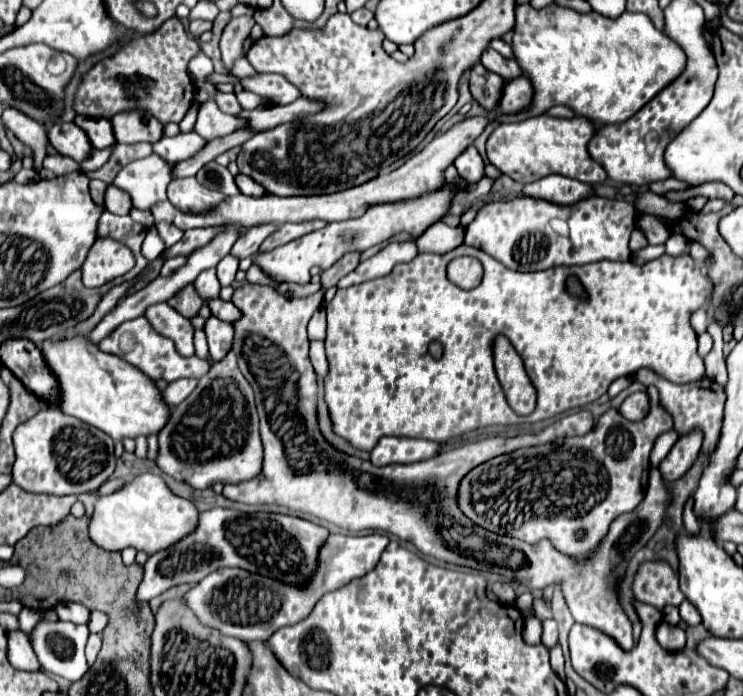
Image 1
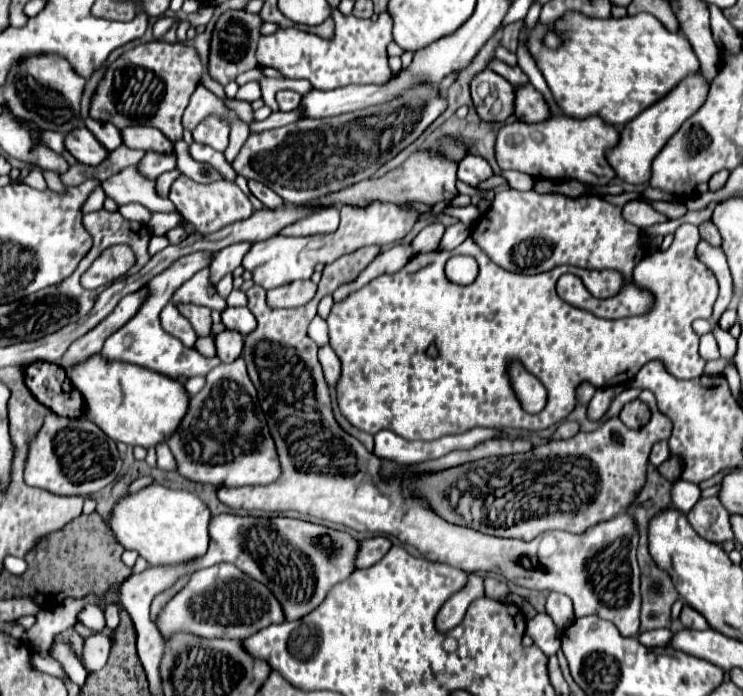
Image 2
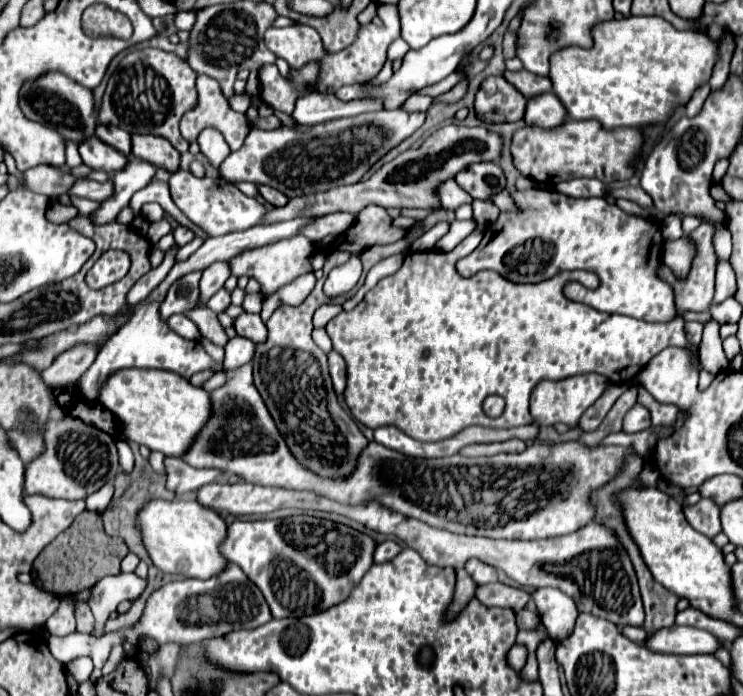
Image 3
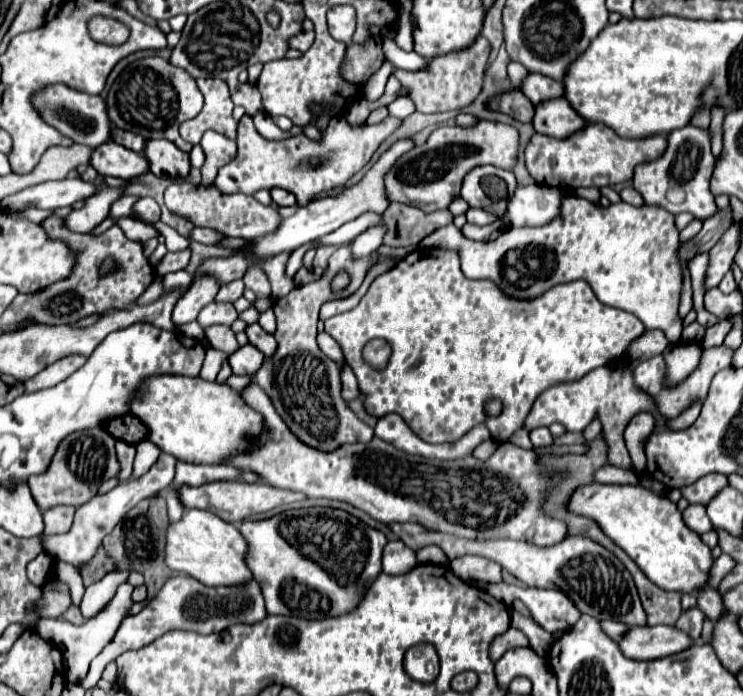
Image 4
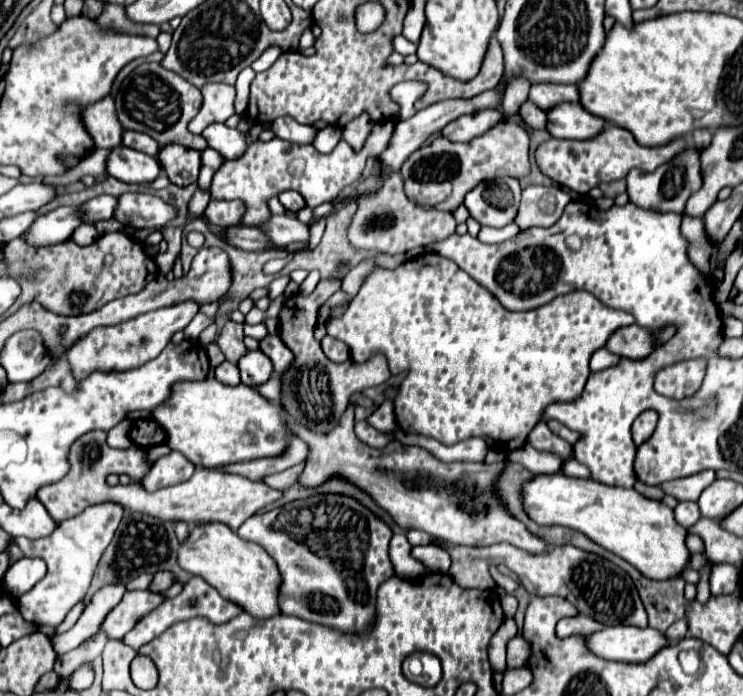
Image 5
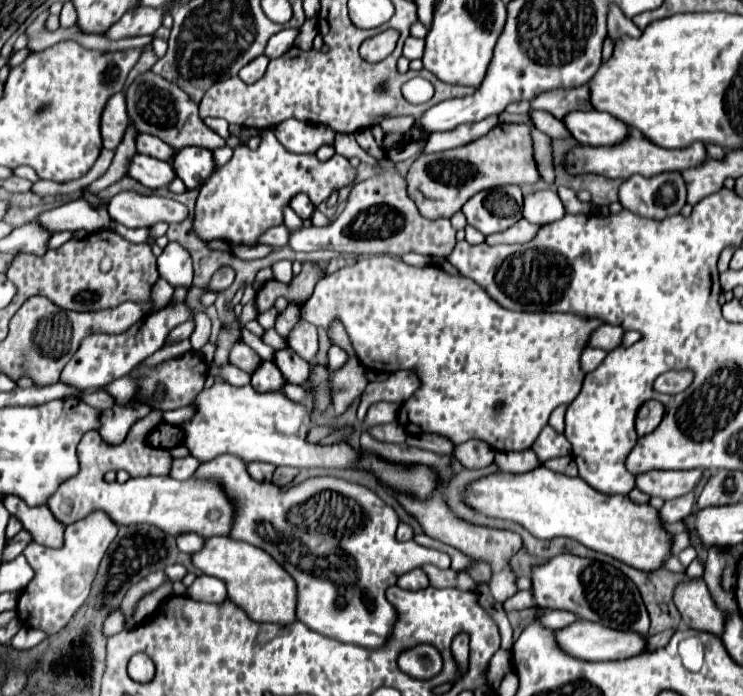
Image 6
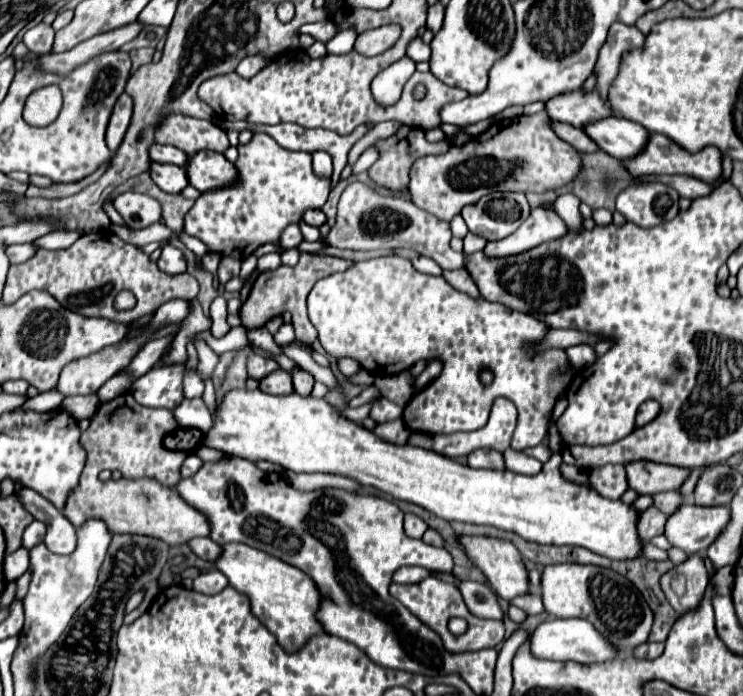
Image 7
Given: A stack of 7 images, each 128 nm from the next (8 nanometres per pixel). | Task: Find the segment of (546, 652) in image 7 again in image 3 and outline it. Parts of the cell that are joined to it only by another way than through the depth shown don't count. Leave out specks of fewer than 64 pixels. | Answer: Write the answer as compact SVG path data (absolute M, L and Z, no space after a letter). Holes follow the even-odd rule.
M674 624L652 632L644 646L660 654L714 654L720 642L710 632Z

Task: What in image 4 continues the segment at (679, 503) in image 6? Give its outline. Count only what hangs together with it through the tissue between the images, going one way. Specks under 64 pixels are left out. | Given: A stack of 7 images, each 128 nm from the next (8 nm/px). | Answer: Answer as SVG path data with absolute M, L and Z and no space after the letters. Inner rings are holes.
M690 504L684 512L682 512L682 518L684 518L684 524L696 532L696 534L704 534L708 530L712 530L712 522L708 520L706 516L706 508L704 504Z

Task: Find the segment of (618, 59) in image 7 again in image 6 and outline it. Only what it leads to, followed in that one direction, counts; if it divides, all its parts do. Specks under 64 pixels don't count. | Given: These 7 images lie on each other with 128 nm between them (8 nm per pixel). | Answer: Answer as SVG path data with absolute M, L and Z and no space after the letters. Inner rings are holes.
M616 6L608 12L608 36L612 42L618 42L622 36L640 36L642 30L634 26L632 20L628 20Z

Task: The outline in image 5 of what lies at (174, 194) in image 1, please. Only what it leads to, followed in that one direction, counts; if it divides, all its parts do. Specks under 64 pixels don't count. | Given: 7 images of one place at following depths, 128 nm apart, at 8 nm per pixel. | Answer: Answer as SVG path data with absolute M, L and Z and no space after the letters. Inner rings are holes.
M210 200L206 206L206 218L212 224L218 224L222 228L234 226L240 222L242 214L244 214L244 204L240 200L232 200L232 202L220 202L220 200ZM288 212L284 216L272 214L264 228L268 230L270 240L278 246L290 246L294 242L302 242L306 246L310 244L310 228L304 222L300 222L294 214Z

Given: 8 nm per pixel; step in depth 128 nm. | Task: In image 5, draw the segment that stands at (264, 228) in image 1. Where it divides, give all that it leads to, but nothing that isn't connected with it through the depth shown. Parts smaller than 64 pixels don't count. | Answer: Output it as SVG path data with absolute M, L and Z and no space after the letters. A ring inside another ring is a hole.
M188 300L188 302L180 302L168 308L148 312L124 324L94 328L86 336L82 336L66 354L74 378L84 380L92 372L120 372L120 370L132 370L146 364L148 360L156 358L164 350L164 346L170 342L174 332L184 330L190 324L190 320L198 314L198 308L200 306L196 302Z

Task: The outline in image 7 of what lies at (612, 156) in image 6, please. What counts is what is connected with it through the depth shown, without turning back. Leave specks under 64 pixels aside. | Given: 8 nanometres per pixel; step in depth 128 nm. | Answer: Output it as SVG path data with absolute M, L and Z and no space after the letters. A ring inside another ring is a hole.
M652 134L650 142L646 144L644 152L638 154L636 158L624 162L626 170L632 176L644 176L644 174L686 174L698 180L704 180L708 184L716 184L718 180L722 180L722 152L718 148L702 148L696 154L684 152L684 148L680 148L678 144L672 144L672 140L668 140L668 136L660 136L660 134Z

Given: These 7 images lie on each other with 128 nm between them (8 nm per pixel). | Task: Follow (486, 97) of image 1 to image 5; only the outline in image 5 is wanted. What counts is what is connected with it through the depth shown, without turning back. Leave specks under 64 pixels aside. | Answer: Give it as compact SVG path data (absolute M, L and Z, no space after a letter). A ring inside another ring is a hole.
M530 100L520 108L520 116L522 116L524 122L526 122L528 126L532 126L534 130L546 130L546 126L548 126L548 116L546 116L546 112L540 110L540 108L536 108Z

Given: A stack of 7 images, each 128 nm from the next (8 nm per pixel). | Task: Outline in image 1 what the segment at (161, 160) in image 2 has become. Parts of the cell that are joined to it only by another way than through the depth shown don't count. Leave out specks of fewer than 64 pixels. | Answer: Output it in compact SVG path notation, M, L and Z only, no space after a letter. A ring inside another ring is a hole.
M192 130L188 134L178 134L174 138L164 136L152 148L154 148L154 154L160 156L162 160L168 160L170 164L176 164L176 162L188 160L190 156L200 152L200 148L204 148L204 144L206 144L206 140Z

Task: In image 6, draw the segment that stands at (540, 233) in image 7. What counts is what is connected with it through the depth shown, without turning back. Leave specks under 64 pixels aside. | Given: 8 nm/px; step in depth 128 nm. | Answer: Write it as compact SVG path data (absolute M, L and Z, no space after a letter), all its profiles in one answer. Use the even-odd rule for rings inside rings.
M518 220L512 228L500 232L500 234L492 234L486 238L488 244L526 244L528 240L532 240L532 236L536 236L538 228L542 228L540 224L528 224L528 220Z

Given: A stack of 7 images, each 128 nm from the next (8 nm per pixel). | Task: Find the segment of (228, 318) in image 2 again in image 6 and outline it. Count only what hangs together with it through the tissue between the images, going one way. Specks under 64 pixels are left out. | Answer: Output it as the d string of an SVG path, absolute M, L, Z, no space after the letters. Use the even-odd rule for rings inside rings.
M290 348L276 352L276 366L292 384L304 384L310 376L310 364Z

